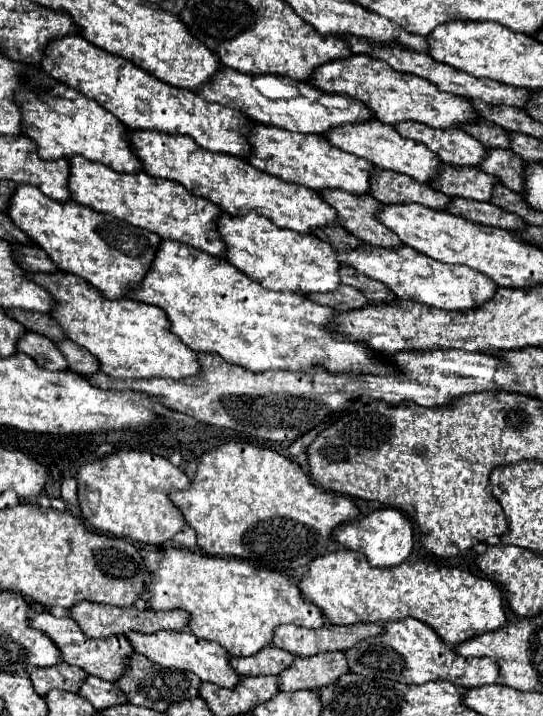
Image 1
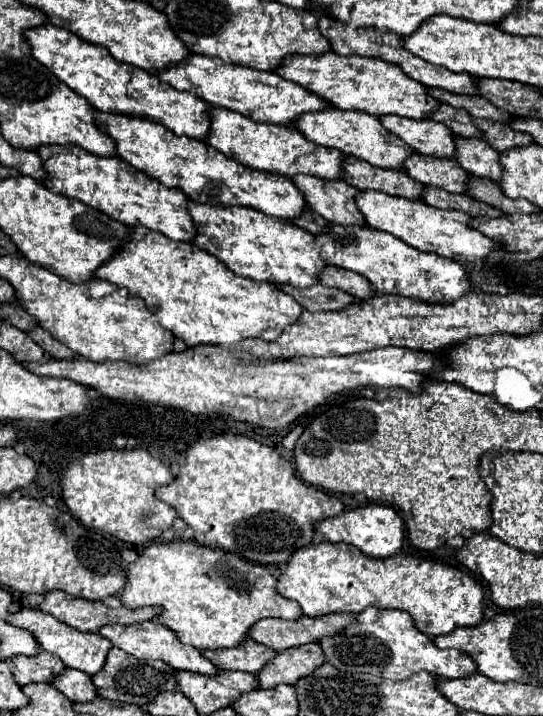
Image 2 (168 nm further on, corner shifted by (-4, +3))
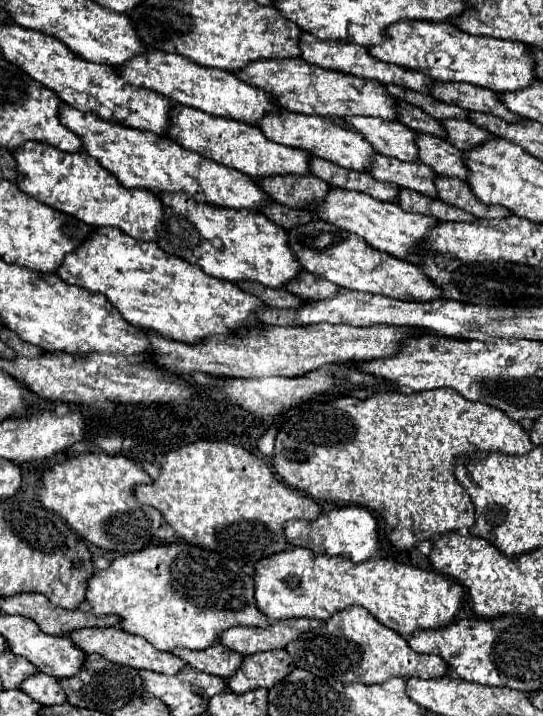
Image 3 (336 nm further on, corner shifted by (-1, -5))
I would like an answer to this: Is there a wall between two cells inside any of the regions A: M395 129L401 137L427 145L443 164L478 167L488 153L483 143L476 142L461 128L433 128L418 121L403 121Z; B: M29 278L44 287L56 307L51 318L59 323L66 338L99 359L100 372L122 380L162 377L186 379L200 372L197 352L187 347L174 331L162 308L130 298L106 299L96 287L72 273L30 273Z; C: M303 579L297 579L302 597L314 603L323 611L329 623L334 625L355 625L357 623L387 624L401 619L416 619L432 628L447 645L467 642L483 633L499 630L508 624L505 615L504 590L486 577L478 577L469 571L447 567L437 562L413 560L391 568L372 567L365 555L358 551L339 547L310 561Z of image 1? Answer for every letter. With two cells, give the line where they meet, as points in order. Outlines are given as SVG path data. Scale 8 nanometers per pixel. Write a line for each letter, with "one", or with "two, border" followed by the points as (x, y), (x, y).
A: one
B: one
C: one

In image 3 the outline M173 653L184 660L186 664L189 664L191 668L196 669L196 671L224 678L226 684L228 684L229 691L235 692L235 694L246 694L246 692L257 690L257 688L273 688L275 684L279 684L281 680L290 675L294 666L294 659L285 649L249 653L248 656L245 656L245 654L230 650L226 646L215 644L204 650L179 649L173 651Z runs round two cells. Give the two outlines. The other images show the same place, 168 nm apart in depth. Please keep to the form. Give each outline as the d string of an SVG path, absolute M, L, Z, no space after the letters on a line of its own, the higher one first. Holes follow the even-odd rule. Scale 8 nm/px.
M215 644L204 650L179 649L173 653L196 671L220 676L224 679L233 677L236 672L239 672L240 665L245 658L245 654L230 650L220 644Z
M285 649L249 653L245 656L240 671L225 679L229 691L246 694L257 688L273 688L290 675L294 659Z

